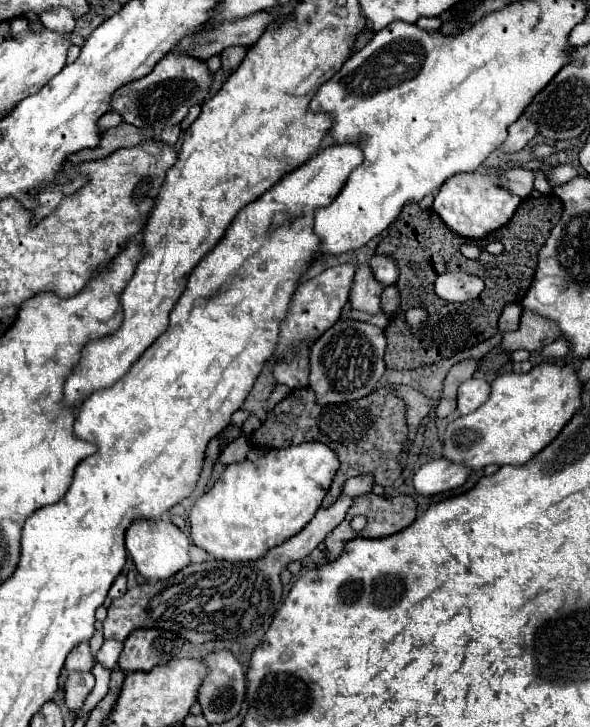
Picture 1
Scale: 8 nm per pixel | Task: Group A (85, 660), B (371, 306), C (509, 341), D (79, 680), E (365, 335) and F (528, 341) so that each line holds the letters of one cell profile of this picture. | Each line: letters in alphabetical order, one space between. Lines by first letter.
A
B
C F
D
E

